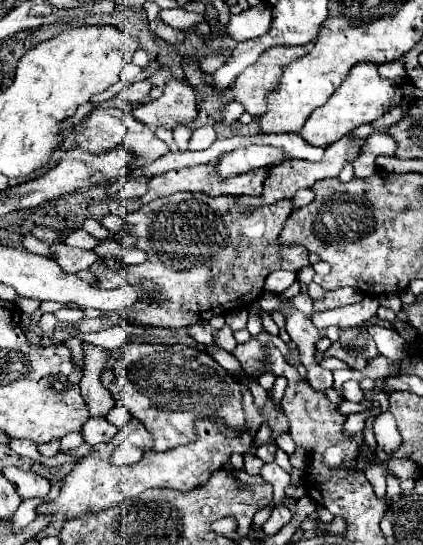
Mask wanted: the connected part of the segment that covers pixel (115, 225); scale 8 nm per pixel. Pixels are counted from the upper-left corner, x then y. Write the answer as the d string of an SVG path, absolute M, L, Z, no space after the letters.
M109 213L109 215L105 215L105 217L101 219L101 225L103 225L103 227L109 231L109 233L117 235L117 233L121 233L121 231L123 231L123 227L125 227L125 221L123 221L121 217L117 217L117 215Z

